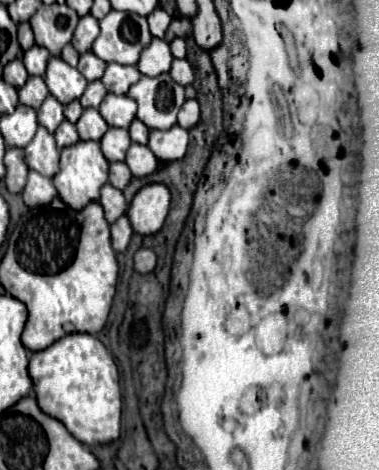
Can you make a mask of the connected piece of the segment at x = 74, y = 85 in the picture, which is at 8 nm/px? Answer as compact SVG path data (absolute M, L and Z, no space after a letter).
M49 58L49 68L47 68L47 74L45 74L45 82L47 82L49 92L63 106L67 106L71 100L81 98L81 94L87 88L85 76L77 68L65 64L65 60L61 60L61 58Z

